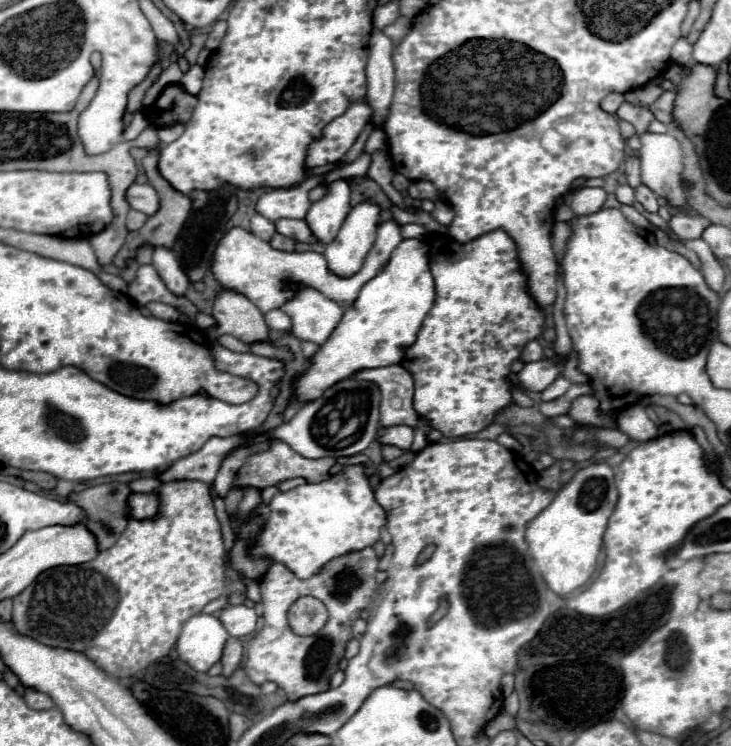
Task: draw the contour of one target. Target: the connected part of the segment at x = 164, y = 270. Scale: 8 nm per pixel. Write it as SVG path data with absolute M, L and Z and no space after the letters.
M154 249L152 255L152 267L158 271L160 279L164 281L164 285L174 293L174 295L184 295L190 281L188 277L182 273L176 257L172 255L170 249Z

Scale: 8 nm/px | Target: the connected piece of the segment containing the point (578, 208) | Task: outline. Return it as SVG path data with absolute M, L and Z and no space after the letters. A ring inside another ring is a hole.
M582 187L574 193L572 197L572 211L582 217L582 215L592 215L604 207L606 201L606 191L598 187Z

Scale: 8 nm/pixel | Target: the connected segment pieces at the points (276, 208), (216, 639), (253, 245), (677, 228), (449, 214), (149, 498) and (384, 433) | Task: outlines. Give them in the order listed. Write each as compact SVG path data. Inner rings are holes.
M310 175L302 185L292 189L274 189L264 193L258 203L256 211L270 221L288 217L288 219L304 219L310 209L308 191L314 189L318 183L324 181L324 175Z
M194 615L184 623L176 651L194 671L208 671L216 661L220 661L226 641L228 633L218 617Z
M384 221L378 225L378 237L374 247L370 249L370 253L364 259L364 267L360 269L360 273L356 273L350 279L342 279L336 277L328 271L326 259L320 253L314 251L306 251L306 253L286 253L286 251L276 251L270 247L268 241L258 239L254 233L242 229L242 227L232 227L216 245L214 255L212 255L212 273L216 277L216 281L224 287L224 289L232 289L236 293L242 293L244 297L248 297L262 313L268 313L272 309L278 309L286 299L292 297L292 291L286 287L286 283L292 279L294 283L304 283L310 285L314 289L318 289L320 293L324 293L326 297L348 305L358 297L358 291L362 289L362 285L366 281L370 281L372 277L378 275L378 271L382 269L382 265L390 259L392 251L400 245L402 235L400 235L400 225L396 221Z
M672 215L672 219L668 221L668 227L680 237L680 239L698 239L702 235L702 229L710 225L710 221L702 215Z
M437 201L434 208L434 217L442 223L442 225L450 225L454 218L452 207L448 207L448 203Z
M130 493L126 499L128 517L136 521L154 519L158 515L158 495L156 493Z
M396 425L396 427L380 427L378 431L378 443L380 445L392 445L400 449L410 449L414 437L414 429L406 425Z

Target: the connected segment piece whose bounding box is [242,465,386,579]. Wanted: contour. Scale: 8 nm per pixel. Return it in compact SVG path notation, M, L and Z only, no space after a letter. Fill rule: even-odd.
M346 465L342 475L332 475L330 481L304 483L288 493L276 493L270 505L260 505L250 523L242 525L248 541L258 537L260 543L248 551L248 557L270 557L284 563L300 579L314 575L330 557L364 549L380 539L380 527L386 523L384 509L374 501L364 469Z

